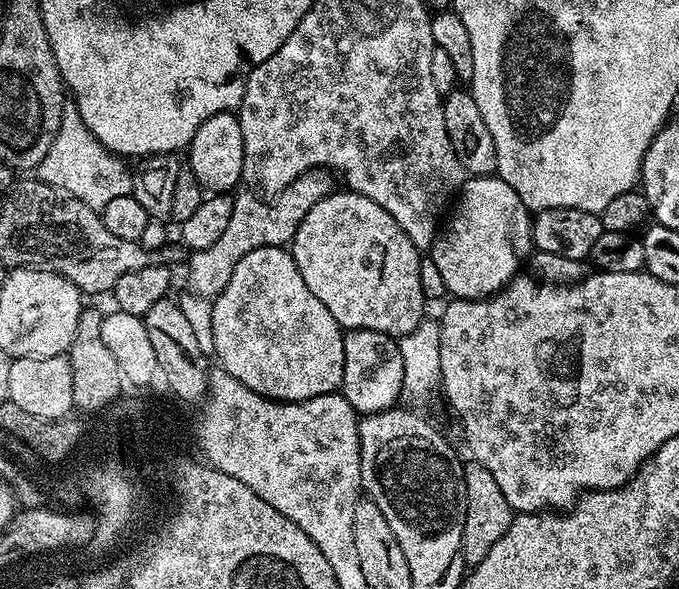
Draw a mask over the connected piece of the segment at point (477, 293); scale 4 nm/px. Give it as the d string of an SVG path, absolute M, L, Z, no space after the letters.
M493 174L465 179L450 215L436 233L430 259L442 273L449 297L484 300L503 290L533 252L532 216L527 206L501 176Z

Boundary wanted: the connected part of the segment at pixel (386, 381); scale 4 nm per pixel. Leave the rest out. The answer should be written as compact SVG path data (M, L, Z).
M365 328L349 331L344 337L344 369L339 391L357 413L384 412L397 407L404 390L400 345L385 332Z

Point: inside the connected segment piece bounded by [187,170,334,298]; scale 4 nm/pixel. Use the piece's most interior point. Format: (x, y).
(253, 223)

